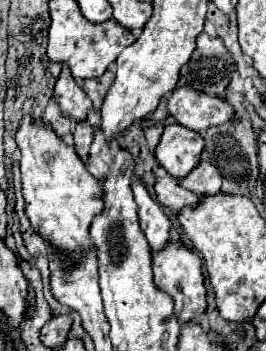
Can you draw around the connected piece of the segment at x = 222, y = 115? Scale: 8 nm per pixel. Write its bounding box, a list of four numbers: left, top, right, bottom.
[168,86,234,130]

